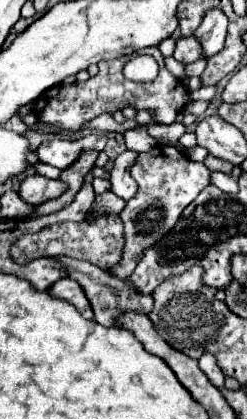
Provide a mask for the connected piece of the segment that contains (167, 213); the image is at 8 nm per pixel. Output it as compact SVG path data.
M157 145L151 151L141 153L129 167L129 173L137 181L139 189L121 211L121 219L125 225L123 259L121 263L117 263L117 267L109 269L119 279L127 279L135 271L141 255L177 225L183 209L199 195L203 187L209 185L209 169L205 167L205 163L189 161L171 145Z

